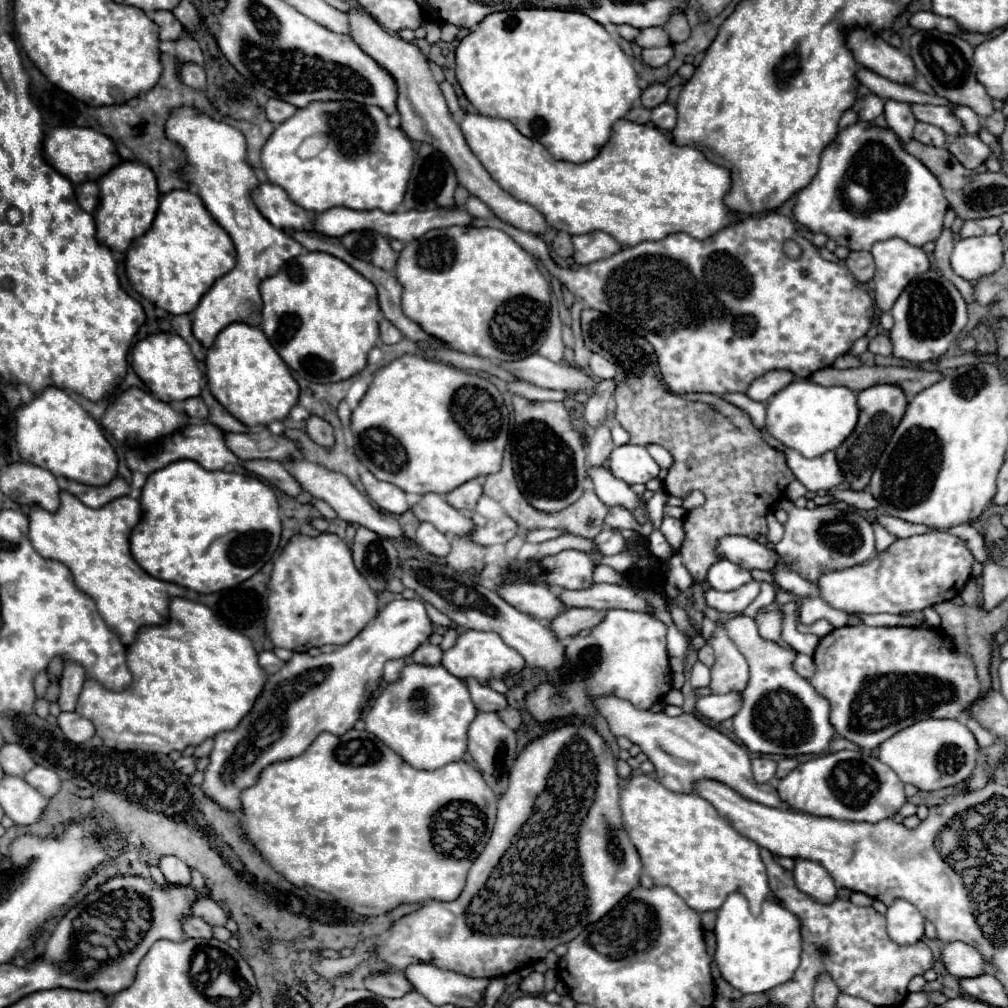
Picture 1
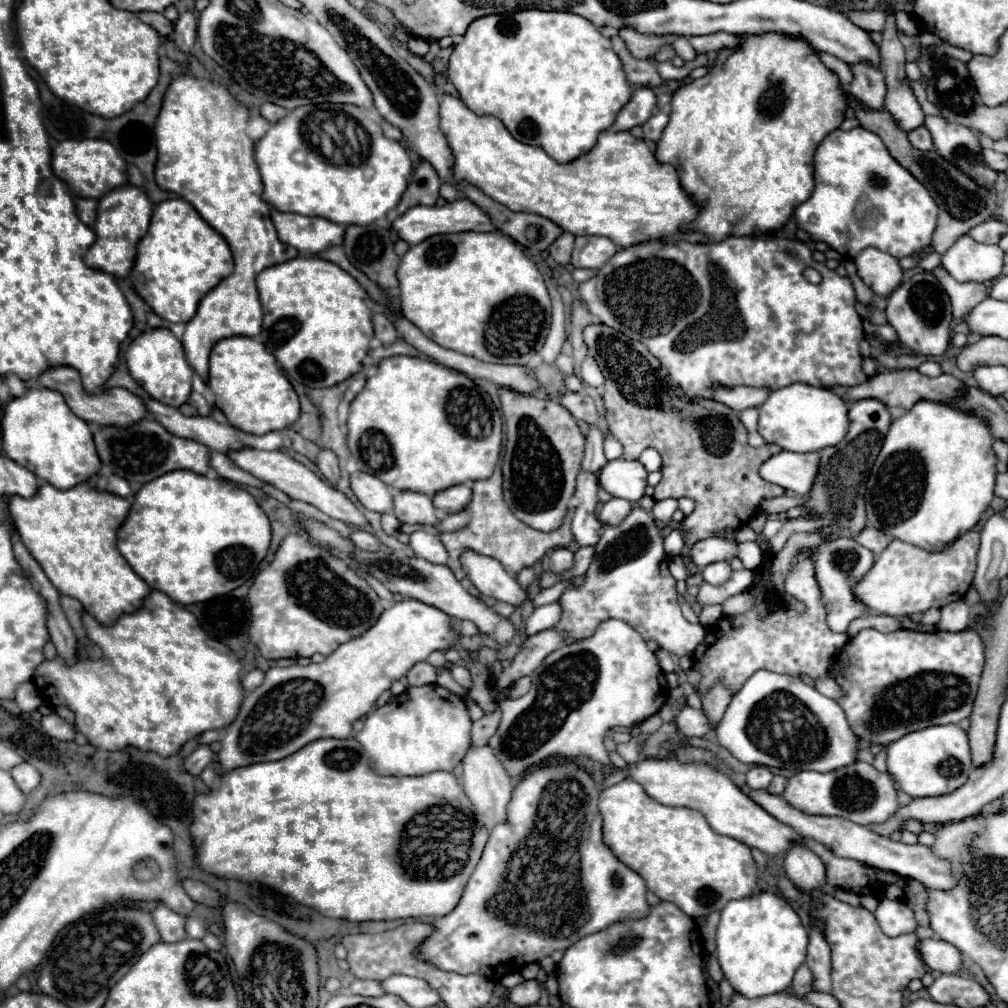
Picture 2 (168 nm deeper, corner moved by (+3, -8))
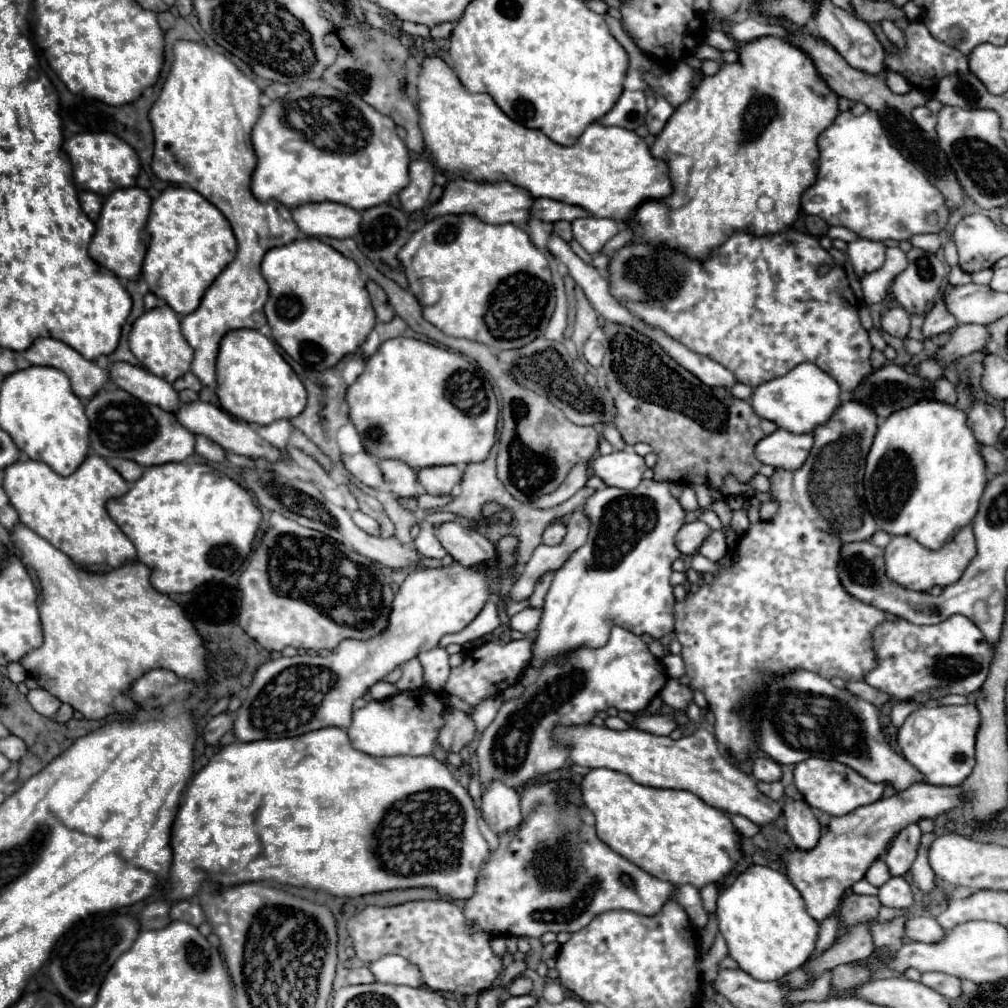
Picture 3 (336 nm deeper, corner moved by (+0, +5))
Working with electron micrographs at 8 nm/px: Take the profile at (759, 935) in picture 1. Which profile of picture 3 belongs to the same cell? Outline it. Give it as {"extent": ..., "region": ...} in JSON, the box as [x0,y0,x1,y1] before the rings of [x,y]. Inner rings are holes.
{"extent":[717,865,819,981],"region":[[[753,865],[719,893],[717,927],[739,967],[757,981],[775,981],[801,967],[813,953],[819,923],[805,911],[803,897],[779,871]]]}

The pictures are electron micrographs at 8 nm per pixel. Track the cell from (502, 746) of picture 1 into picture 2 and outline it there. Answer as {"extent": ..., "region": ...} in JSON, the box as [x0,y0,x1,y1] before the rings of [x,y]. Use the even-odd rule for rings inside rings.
{"extent":[462,746,516,830],"region":[[[490,746],[470,748],[462,760],[462,766],[464,766],[462,788],[474,806],[474,814],[476,814],[478,822],[486,830],[492,830],[494,826],[506,822],[506,806],[510,802],[516,780],[506,776],[506,770],[502,768],[502,764],[498,764],[498,758],[494,756],[494,752],[490,752]]]}

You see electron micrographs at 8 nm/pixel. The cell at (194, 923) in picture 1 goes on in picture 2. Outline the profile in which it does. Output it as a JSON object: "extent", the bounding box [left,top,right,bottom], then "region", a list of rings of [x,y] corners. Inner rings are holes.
{"extent":[152,904,186,942],"region":[[[164,904],[156,906],[156,910],[152,912],[152,918],[154,918],[154,924],[160,932],[162,942],[178,942],[178,940],[186,938],[186,932],[184,932],[184,920],[186,918],[172,912]]]}

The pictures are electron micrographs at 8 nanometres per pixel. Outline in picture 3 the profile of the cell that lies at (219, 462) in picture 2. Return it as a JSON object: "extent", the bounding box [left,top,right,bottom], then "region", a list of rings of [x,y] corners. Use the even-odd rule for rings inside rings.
{"extent":[195,435,227,463],"region":[[[203,435],[197,437],[195,451],[197,451],[201,457],[209,459],[209,461],[217,461],[217,463],[219,463],[219,461],[225,461],[225,459],[227,459],[227,457],[225,457],[225,449],[223,449],[221,445],[213,443],[211,439],[205,439]]]}

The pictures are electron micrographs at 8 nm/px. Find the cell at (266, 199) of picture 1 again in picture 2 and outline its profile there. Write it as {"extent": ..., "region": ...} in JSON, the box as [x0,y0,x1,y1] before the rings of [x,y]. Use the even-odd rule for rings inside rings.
{"extent":[272,208,344,254],"region":[[[272,208],[272,222],[278,238],[302,254],[320,254],[328,246],[338,246],[344,240],[344,226],[326,218],[282,214]]]}

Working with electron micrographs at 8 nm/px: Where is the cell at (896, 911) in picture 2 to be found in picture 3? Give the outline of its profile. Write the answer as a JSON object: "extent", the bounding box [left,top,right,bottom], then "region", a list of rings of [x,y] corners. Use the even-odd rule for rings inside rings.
{"extent":[879,877,913,909],"region":[[[891,877],[885,885],[879,887],[879,901],[885,907],[893,909],[909,909],[913,905],[911,885],[903,877]]]}

